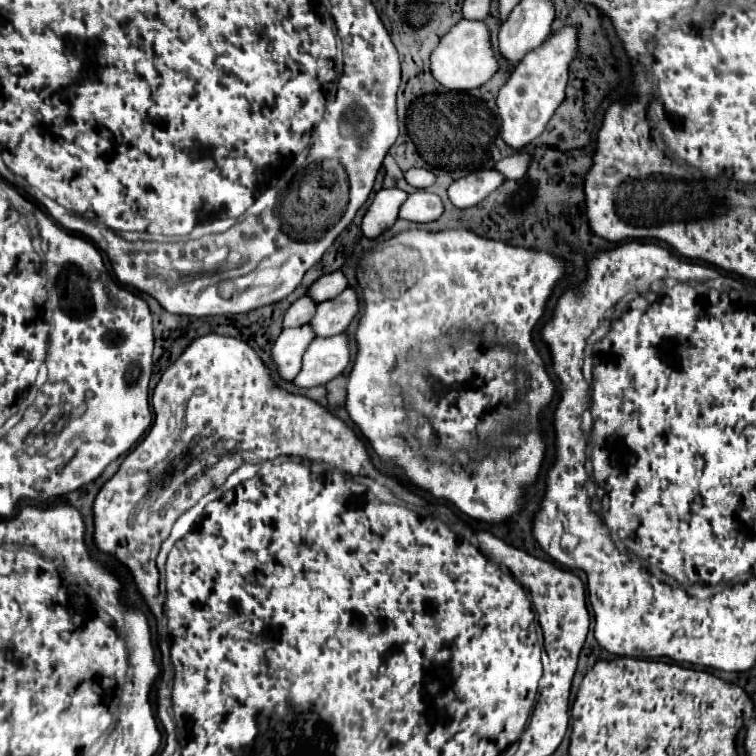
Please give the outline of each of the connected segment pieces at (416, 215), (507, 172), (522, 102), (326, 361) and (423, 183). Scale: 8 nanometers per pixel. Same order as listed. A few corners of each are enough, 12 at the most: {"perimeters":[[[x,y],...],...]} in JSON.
{"perimeters":[[[415,191],[399,209],[413,223],[439,219],[443,203],[435,193]],[[515,153],[493,165],[505,179],[521,179],[529,167],[527,153]],[[563,27],[501,87],[501,137],[537,139],[565,99],[577,31]],[[347,335],[313,339],[293,383],[325,385],[349,365]],[[427,169],[405,171],[405,181],[417,189],[433,185],[435,175]]]}

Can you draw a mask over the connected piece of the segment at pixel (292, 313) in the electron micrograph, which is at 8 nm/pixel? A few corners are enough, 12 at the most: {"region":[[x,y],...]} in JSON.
{"region":[[299,297],[285,311],[283,327],[301,327],[315,315],[315,303]]}

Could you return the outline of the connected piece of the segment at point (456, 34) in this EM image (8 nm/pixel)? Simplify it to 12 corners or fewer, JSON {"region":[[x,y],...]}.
{"region":[[461,19],[431,53],[431,75],[469,91],[499,65],[483,21]]}

